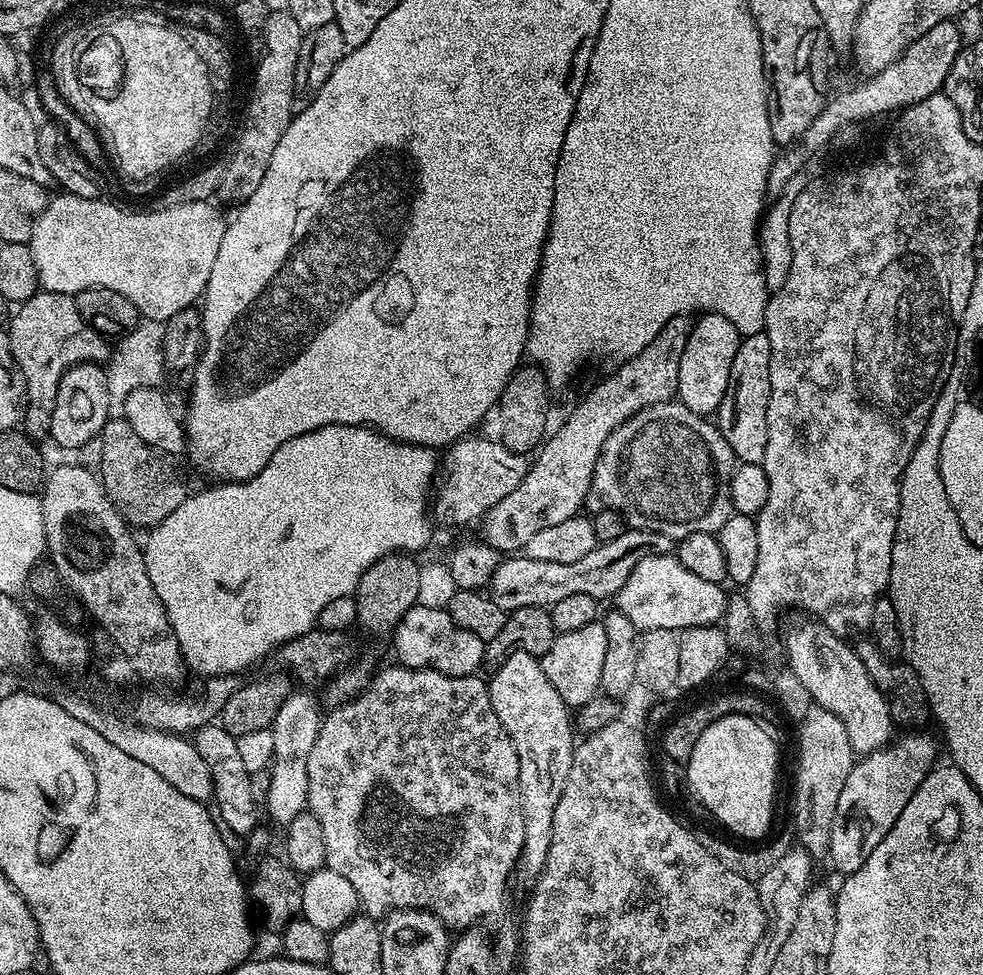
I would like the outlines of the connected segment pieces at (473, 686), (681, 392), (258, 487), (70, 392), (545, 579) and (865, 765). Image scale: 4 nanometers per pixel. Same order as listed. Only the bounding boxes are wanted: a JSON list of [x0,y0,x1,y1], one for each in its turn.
[[307,667,524,930],[676,312,742,417],[142,424,437,674],[48,362,110,448],[490,528,673,614],[828,730,937,874]]

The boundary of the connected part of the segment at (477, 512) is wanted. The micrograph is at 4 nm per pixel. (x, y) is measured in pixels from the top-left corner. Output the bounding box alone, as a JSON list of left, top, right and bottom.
[432,437,530,524]

